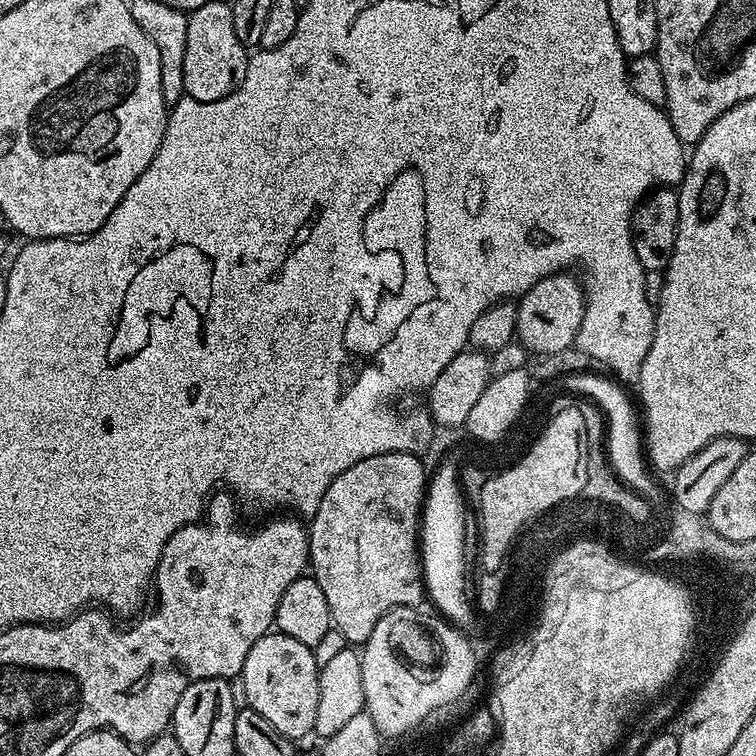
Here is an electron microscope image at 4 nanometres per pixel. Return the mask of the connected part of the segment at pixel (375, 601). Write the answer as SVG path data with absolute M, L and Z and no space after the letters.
M387 452L378 454L374 458L362 458L362 462L354 462L350 470L338 474L334 482L330 482L330 490L322 494L322 502L318 510L310 517L308 528L308 559L310 561L311 575L316 577L318 586L322 586L322 594L326 594L326 606L330 606L332 627L337 628L344 636L345 641L352 646L362 646L374 634L374 626L387 612L393 608L411 608L419 605L420 599L426 596L424 573L421 571L421 549L418 547L418 533L421 531L421 509L425 499L426 473L424 464L419 455L414 452Z

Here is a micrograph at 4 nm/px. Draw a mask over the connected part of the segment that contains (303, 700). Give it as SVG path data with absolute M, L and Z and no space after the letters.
M273 630L258 638L258 642L250 646L250 654L246 654L242 681L247 707L258 710L270 726L278 726L281 734L300 742L314 729L314 717L318 715L319 677L320 665L316 663L315 651L302 646L302 642L290 638L285 632Z

